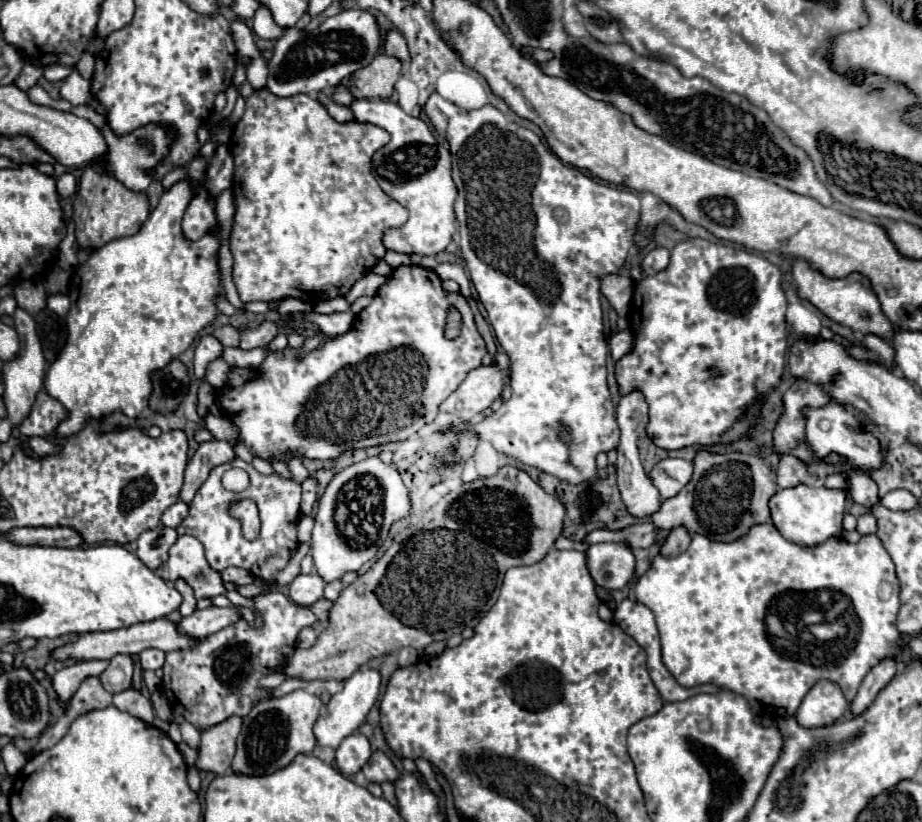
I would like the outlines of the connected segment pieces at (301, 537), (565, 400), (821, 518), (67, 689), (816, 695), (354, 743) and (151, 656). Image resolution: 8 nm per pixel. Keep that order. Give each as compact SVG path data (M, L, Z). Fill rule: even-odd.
M303 516L299 520L299 526L297 526L297 540L299 544L305 544L311 540L311 530L313 530L313 518L311 516Z
M433 94L425 104L425 114L429 116L437 134L441 138L445 138L451 146L453 180L457 186L455 214L459 220L459 234L461 234L459 248L461 248L463 260L467 264L471 282L479 294L479 300L483 302L483 306L489 314L489 322L495 330L495 336L497 336L501 348L511 358L511 390L513 390L511 400L501 404L501 408L497 412L489 414L483 422L479 422L479 424L463 422L463 424L451 426L451 430L471 428L479 434L481 440L491 442L497 452L503 452L503 454L507 454L527 466L533 466L545 474L553 474L567 484L583 484L583 482L593 484L597 480L597 464L595 464L597 454L615 450L619 444L619 426L615 420L615 406L611 402L611 394L607 388L607 342L605 342L605 334L603 334L603 312L601 312L601 302L599 302L599 298L601 298L599 286L601 286L601 276L619 272L631 246L635 244L633 232L637 232L637 226L639 226L639 196L631 190L615 190L615 186L597 182L597 180L585 176L579 168L573 168L573 166L561 162L555 156L555 152L541 138L537 138L535 132L507 122L505 116L489 104L479 110L463 110L463 108L455 106L453 102L441 98L439 94Z
M805 484L779 490L769 506L771 506L771 518L775 528L793 544L801 544L803 548L811 548L813 544L823 544L829 538L839 538L843 532L843 514L845 514L845 490L829 490L825 486L821 488L809 488Z
M91 660L91 662L77 662L71 666L61 668L53 676L53 688L57 692L57 700L61 704L61 708L65 710L69 700L73 698L73 694L77 692L77 688L81 686L81 682L89 676L99 676L105 668L109 666L107 660Z
M821 680L803 698L795 712L795 720L803 728L821 728L839 720L845 710L847 700L843 698L839 686L829 680Z
M355 732L341 742L335 754L335 762L341 774L355 774L367 764L369 756L371 756L369 740L363 734Z
M149 648L149 650L143 650L143 652L139 654L139 658L141 658L143 670L157 670L157 668L161 668L163 662L165 662L165 652L161 652L161 650L157 650L157 648Z

